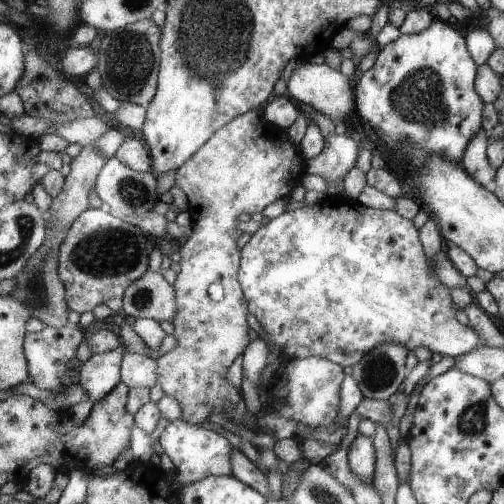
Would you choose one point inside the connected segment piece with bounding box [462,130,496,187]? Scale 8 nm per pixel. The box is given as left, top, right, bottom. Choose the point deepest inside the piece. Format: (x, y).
(475, 161)

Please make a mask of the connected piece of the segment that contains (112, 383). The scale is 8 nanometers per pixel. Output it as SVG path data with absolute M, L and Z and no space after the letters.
M127 347L94 355L81 370L80 384L94 405L102 403L123 382L123 363Z

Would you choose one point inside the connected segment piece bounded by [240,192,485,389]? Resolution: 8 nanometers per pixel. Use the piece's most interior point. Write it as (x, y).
(334, 279)

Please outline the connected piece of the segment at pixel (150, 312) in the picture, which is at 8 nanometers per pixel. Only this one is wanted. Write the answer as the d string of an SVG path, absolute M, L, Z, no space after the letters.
M146 272L126 292L124 317L128 319L154 319L168 328L177 312L175 288L158 272Z

